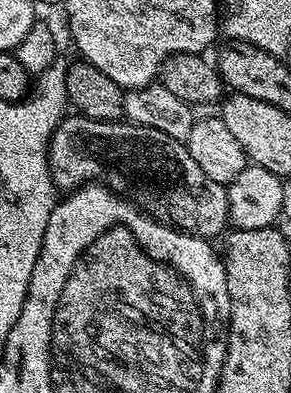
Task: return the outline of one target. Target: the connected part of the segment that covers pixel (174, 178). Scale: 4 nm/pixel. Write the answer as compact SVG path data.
M79 116L65 117L51 139L48 167L57 191L71 192L89 184L103 183L108 174L106 185L112 193L143 208L158 222L205 240L216 240L220 233L223 235L229 229L227 185L207 178L202 168L194 164L194 156L190 156L187 145L157 128L137 126L127 120L103 122Z

